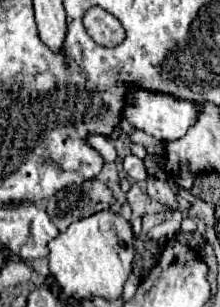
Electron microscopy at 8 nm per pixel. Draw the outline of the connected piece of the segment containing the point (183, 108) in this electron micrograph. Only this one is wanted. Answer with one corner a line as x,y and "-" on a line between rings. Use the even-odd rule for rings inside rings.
142,89
130,91
128,107
124,109
124,119
128,119
136,129
146,131
162,141
176,141
186,135
186,131
198,121
200,107
192,101
176,101
176,97
164,97
160,93
144,93

